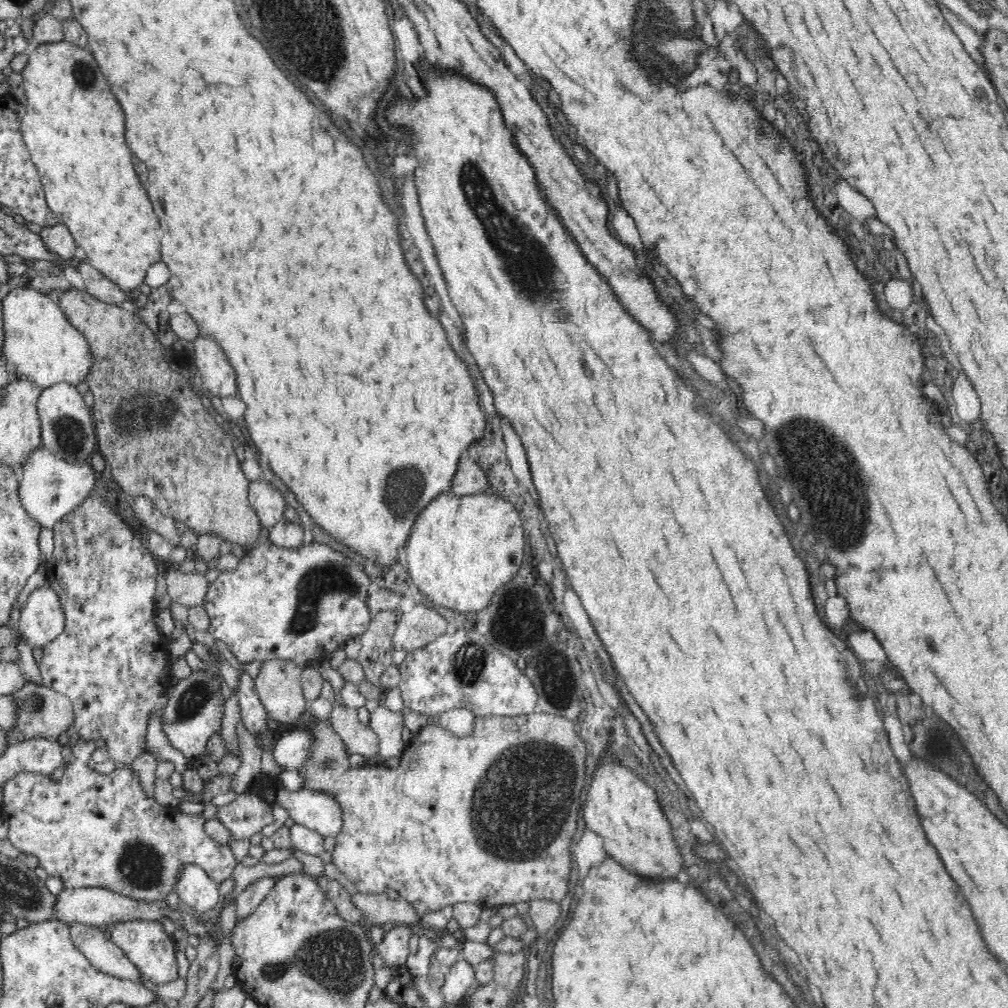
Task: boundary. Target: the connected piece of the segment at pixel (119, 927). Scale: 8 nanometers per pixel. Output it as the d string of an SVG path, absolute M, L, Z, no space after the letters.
M146 920L119 921L111 931L111 938L122 952L140 969L140 974L146 976L150 982L162 984L179 978L178 962L174 951L174 937L164 931L161 922L147 922Z

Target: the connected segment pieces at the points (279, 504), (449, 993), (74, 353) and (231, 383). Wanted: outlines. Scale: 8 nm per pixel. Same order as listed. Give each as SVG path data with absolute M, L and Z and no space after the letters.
M267 480L249 481L248 500L260 519L260 526L270 529L284 519L286 498Z
M460 958L445 970L444 1001L446 1005L456 1004L464 999L476 984L475 969L468 961Z
M16 288L1 302L4 311L3 355L16 369L19 378L33 382L43 389L58 382L72 386L86 380L93 368L94 358L86 337L63 315L59 304L46 294L32 288Z
M198 336L193 341L194 365L198 367L202 388L219 397L236 396L236 374L223 349L210 337Z

